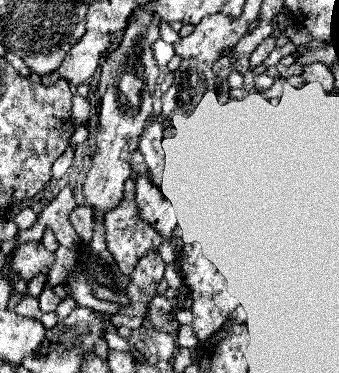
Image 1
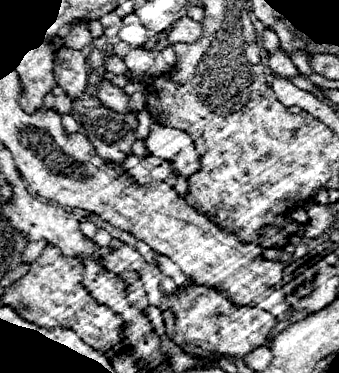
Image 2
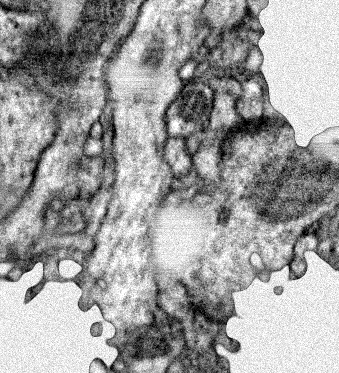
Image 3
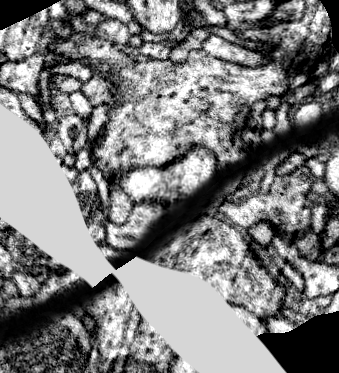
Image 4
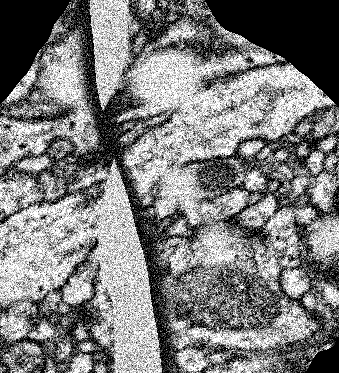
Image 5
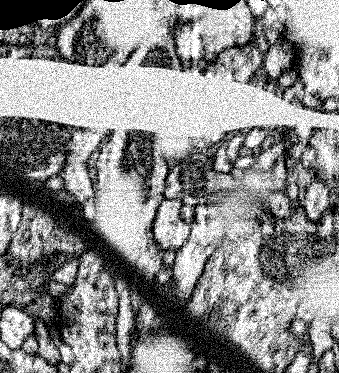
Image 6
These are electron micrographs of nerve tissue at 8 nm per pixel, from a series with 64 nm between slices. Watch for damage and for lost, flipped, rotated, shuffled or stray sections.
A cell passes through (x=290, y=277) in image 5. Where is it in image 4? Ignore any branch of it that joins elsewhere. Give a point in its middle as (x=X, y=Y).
(x=67, y=83)

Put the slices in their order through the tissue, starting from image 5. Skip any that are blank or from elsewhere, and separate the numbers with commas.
5, 3, 2, 6, 4, 1

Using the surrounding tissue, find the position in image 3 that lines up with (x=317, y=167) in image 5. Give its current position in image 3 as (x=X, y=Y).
(x=253, y=35)

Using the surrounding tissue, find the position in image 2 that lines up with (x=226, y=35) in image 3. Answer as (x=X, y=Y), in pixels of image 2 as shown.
(x=57, y=71)

